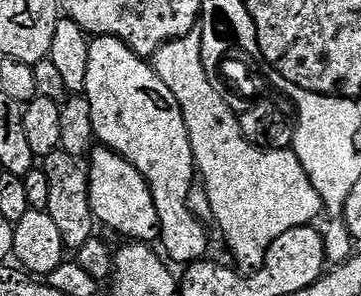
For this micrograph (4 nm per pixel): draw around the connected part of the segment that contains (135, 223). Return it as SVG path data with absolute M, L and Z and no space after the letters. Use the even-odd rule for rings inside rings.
M105 147L91 148L88 154L90 174L90 202L95 218L110 229L123 233L134 243L154 243L162 236L160 215L152 199L150 184L136 171L128 159L124 159L114 149Z

